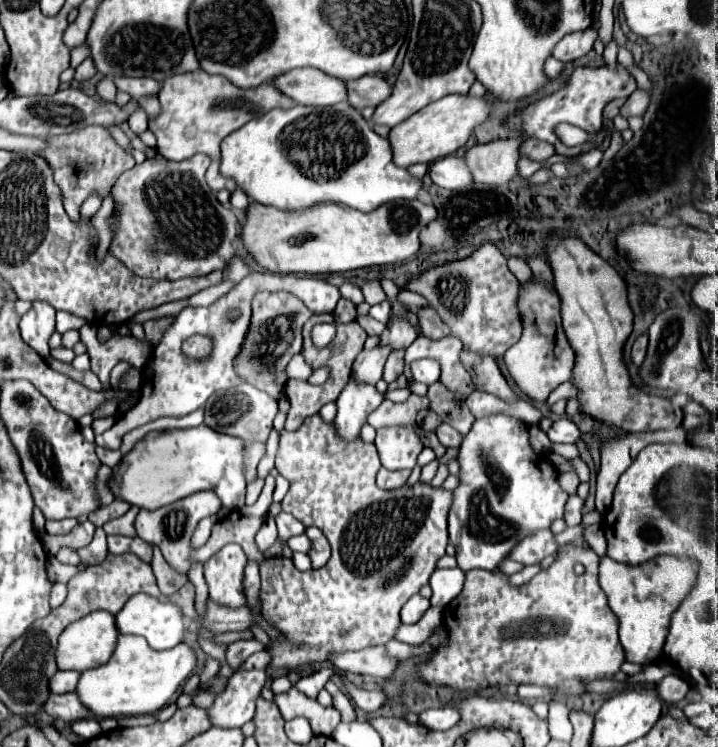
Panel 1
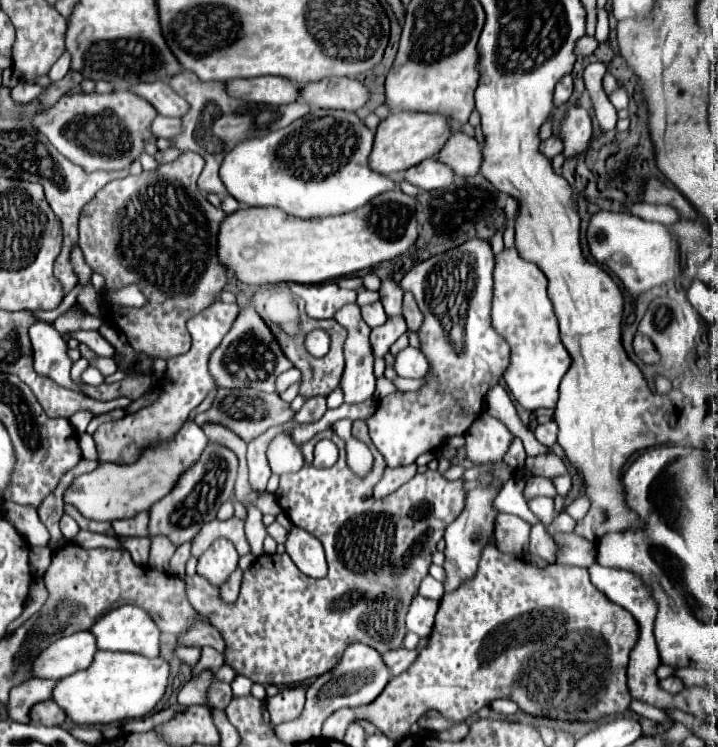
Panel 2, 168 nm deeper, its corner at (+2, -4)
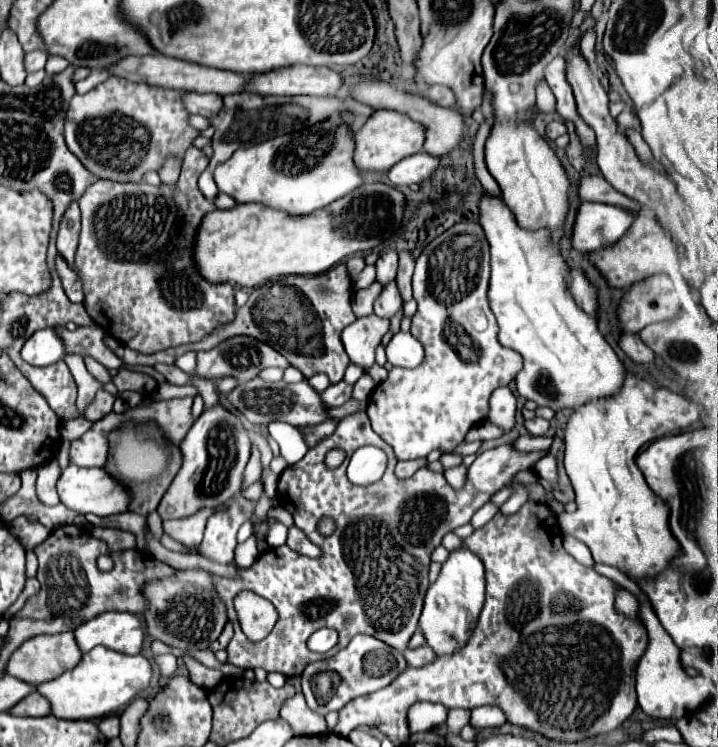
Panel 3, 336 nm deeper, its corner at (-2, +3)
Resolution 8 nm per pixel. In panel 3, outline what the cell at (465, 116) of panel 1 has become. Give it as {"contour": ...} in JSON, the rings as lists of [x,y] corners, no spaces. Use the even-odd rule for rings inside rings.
{"contour":[[[375,110],[367,124],[355,132],[355,164],[361,170],[389,170],[399,160],[417,154],[425,144],[425,128],[403,112]]]}

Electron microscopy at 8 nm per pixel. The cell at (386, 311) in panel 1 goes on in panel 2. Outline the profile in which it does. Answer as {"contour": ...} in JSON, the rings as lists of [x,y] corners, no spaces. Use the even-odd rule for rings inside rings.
{"contour":[[[379,301],[361,307],[361,317],[363,317],[363,321],[365,321],[369,327],[377,327],[377,325],[385,323],[385,319],[387,319],[387,315],[385,315],[385,311],[383,311],[383,305],[381,305]]]}

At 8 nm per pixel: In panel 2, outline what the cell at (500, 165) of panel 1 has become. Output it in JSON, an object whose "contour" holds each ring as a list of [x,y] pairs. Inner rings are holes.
{"contour":[[[451,129],[449,139],[445,141],[443,149],[437,153],[437,161],[453,167],[455,175],[471,177],[481,169],[481,161],[483,161],[481,145],[467,133]]]}

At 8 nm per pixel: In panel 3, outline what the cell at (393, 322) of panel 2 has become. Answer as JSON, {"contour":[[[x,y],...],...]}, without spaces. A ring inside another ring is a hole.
{"contour":[[[395,282],[383,286],[383,292],[375,302],[375,314],[381,316],[381,318],[391,320],[401,308],[403,308],[403,300],[399,296],[399,290],[397,290]]]}

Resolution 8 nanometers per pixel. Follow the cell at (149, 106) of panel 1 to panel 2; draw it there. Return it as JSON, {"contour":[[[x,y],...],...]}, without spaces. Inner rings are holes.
{"contour":[[[157,117],[155,121],[153,121],[153,133],[157,135],[157,137],[165,137],[165,139],[169,139],[169,137],[175,137],[179,131],[181,131],[181,121],[179,119],[167,119],[167,117]]]}

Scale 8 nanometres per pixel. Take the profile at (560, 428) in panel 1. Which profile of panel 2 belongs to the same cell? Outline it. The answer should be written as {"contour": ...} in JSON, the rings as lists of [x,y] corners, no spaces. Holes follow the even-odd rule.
{"contour":[[[549,421],[545,425],[537,425],[537,429],[533,431],[535,439],[547,447],[551,447],[555,441],[557,441],[557,425],[555,421]]]}

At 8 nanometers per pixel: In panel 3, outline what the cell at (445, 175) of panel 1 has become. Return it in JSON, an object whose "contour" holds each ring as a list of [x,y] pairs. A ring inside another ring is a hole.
{"contour":[[[419,152],[413,156],[407,156],[405,160],[397,162],[389,170],[389,180],[393,186],[411,186],[411,184],[421,184],[429,180],[435,170],[439,168],[439,160],[429,156],[427,152]]]}

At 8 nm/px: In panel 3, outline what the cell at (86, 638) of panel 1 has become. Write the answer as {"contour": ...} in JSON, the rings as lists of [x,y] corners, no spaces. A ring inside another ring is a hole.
{"contour":[[[63,632],[63,634],[55,634],[55,636],[45,634],[45,636],[35,636],[35,638],[27,640],[25,644],[21,644],[21,648],[17,648],[17,652],[13,652],[13,656],[9,658],[7,672],[23,682],[41,684],[41,682],[53,680],[59,674],[75,668],[81,658],[83,658],[83,652],[77,646],[77,640],[71,632]]]}

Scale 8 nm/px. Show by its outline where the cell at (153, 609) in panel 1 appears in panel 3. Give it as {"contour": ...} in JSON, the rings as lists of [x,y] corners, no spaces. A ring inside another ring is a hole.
{"contour":[[[105,612],[81,624],[73,634],[83,652],[101,644],[123,654],[139,654],[145,640],[145,626],[133,612]]]}

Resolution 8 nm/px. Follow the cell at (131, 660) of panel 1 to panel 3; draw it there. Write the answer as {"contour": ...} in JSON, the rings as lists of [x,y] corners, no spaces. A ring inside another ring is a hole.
{"contour":[[[97,646],[91,652],[87,652],[73,670],[67,670],[57,678],[39,684],[37,692],[51,702],[53,716],[65,720],[97,720],[115,714],[129,702],[133,702],[139,696],[139,692],[149,688],[151,676],[153,668],[145,656],[129,656]]]}

